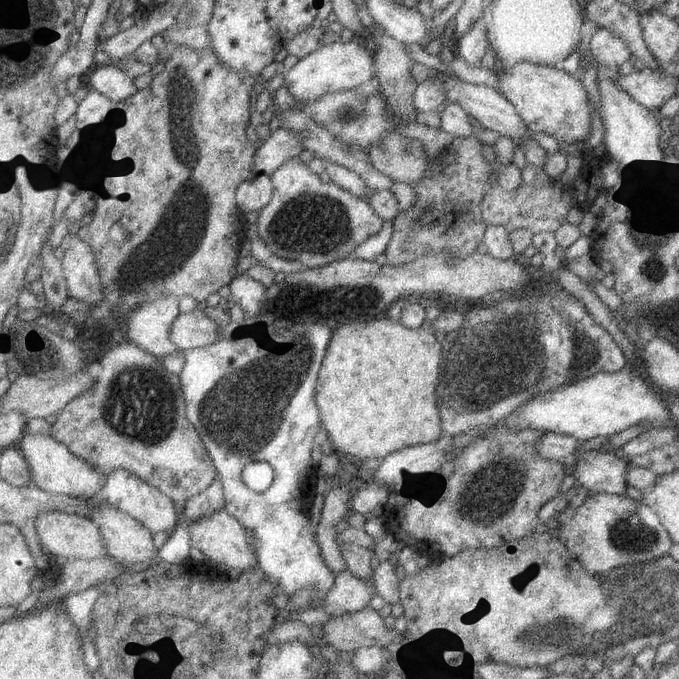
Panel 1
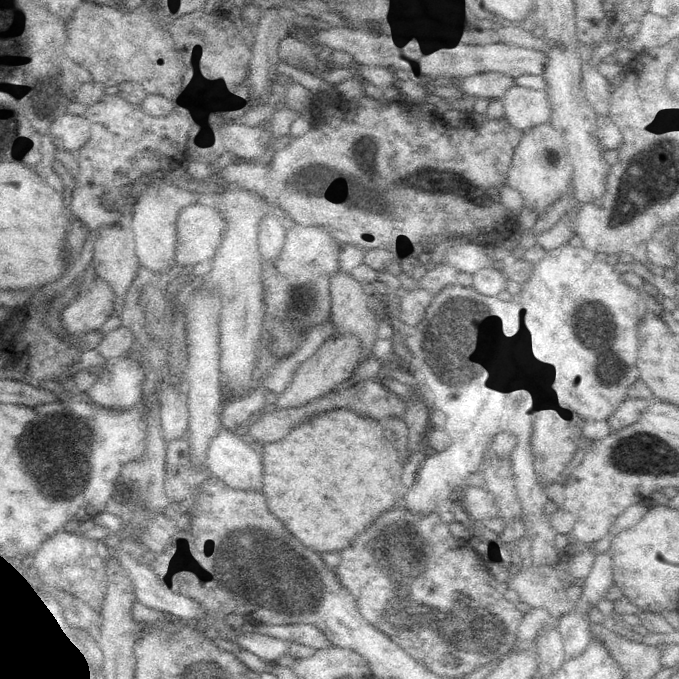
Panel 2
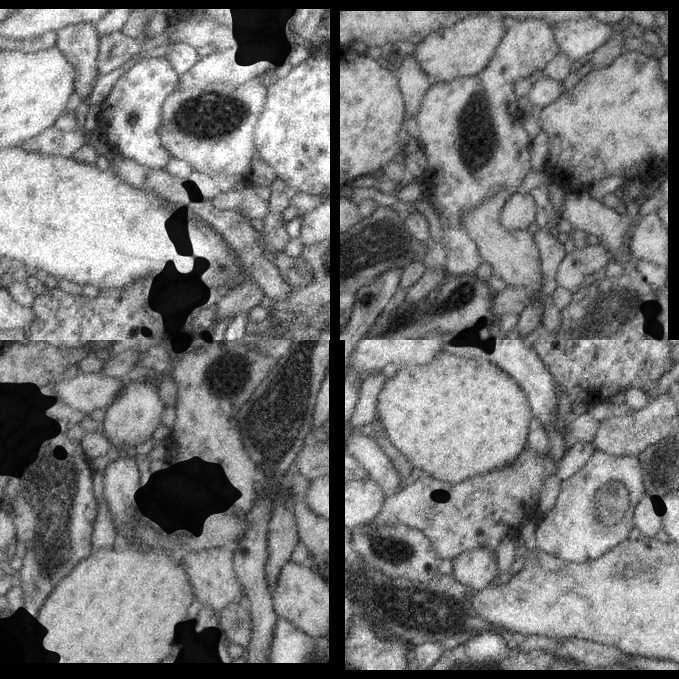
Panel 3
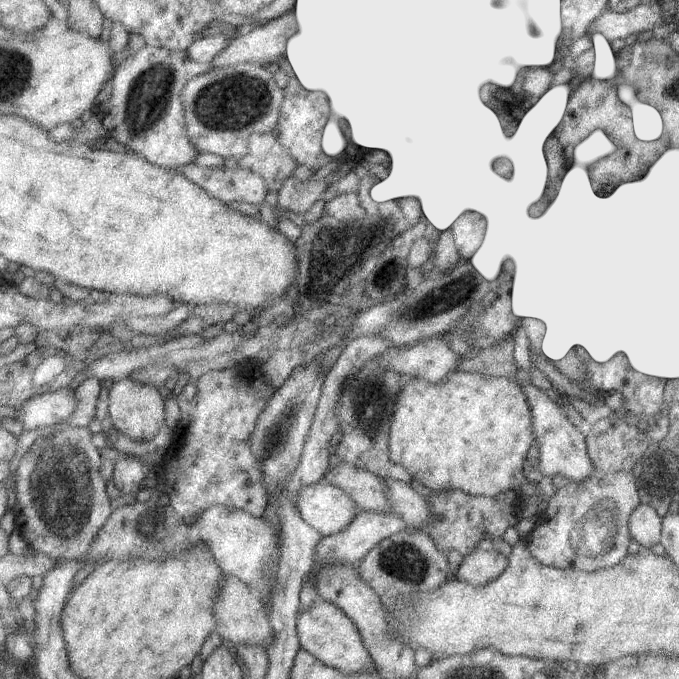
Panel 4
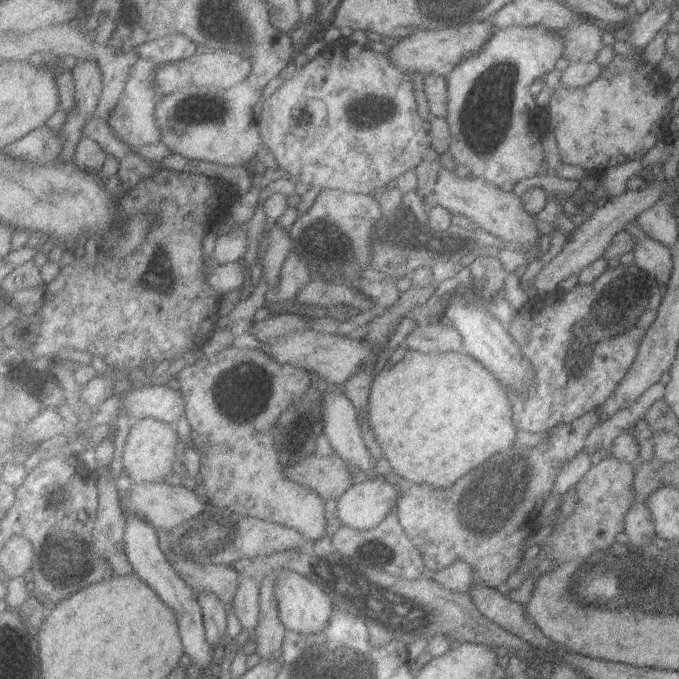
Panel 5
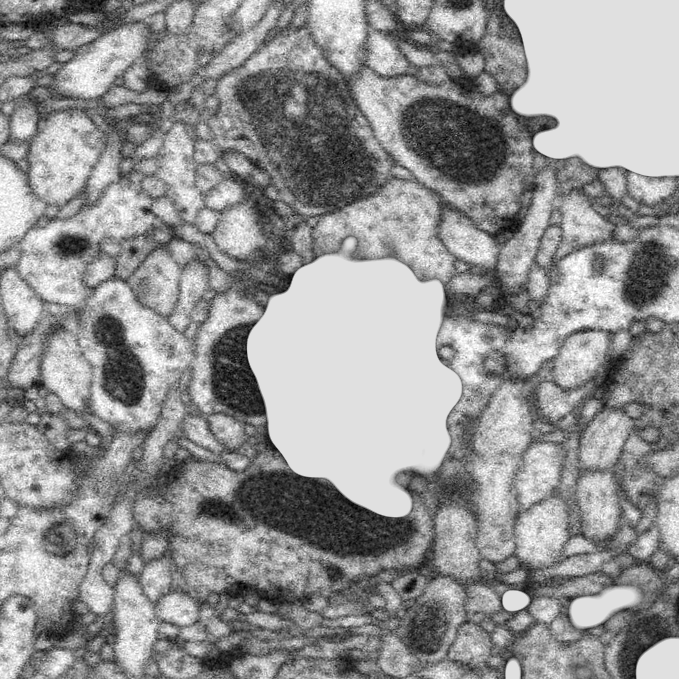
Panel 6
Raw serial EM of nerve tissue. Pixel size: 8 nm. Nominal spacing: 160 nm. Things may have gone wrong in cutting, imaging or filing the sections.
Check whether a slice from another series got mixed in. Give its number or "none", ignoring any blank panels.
none

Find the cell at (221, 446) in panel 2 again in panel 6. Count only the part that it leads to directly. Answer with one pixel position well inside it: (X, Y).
(465, 241)

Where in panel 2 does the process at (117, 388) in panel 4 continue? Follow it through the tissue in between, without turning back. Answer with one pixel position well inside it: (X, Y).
(199, 228)

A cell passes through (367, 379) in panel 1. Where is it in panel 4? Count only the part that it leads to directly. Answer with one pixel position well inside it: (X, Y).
(470, 433)

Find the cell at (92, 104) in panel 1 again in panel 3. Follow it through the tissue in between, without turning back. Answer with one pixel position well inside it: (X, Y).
(130, 120)

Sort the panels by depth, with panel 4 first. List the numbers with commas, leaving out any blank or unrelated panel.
4, 3, 5, 2, 6, 1

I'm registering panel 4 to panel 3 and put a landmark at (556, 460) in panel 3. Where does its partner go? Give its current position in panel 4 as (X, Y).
(551, 469)

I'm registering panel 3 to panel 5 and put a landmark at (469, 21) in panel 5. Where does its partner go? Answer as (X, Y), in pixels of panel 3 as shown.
(457, 31)

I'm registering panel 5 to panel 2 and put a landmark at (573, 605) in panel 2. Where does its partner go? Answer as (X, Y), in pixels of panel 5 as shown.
(616, 208)

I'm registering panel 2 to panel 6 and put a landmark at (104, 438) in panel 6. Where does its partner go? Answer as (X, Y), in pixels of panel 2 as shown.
(603, 263)

